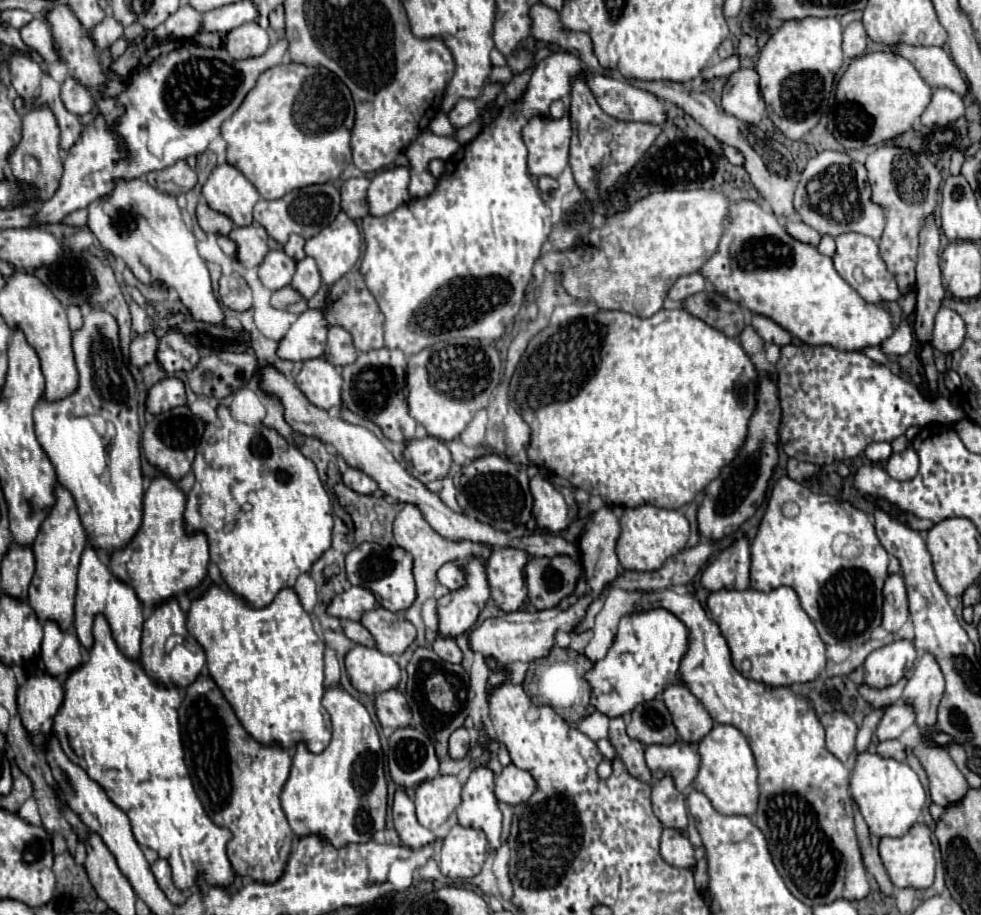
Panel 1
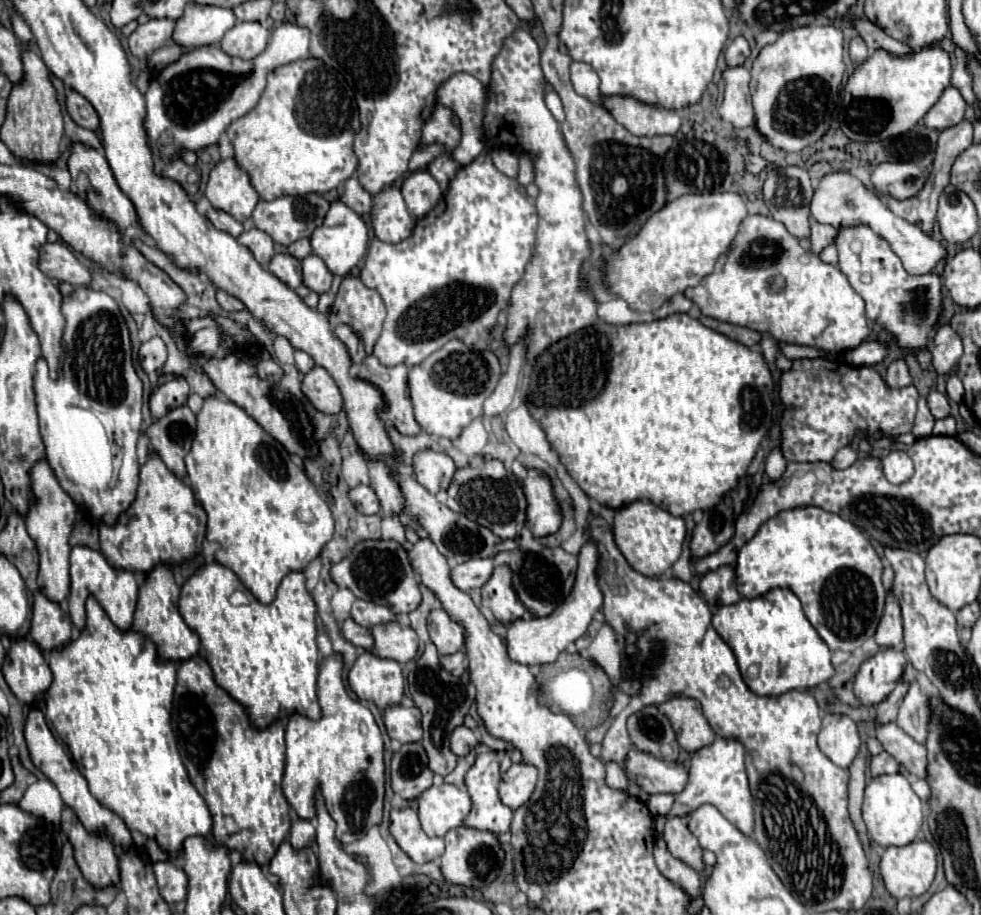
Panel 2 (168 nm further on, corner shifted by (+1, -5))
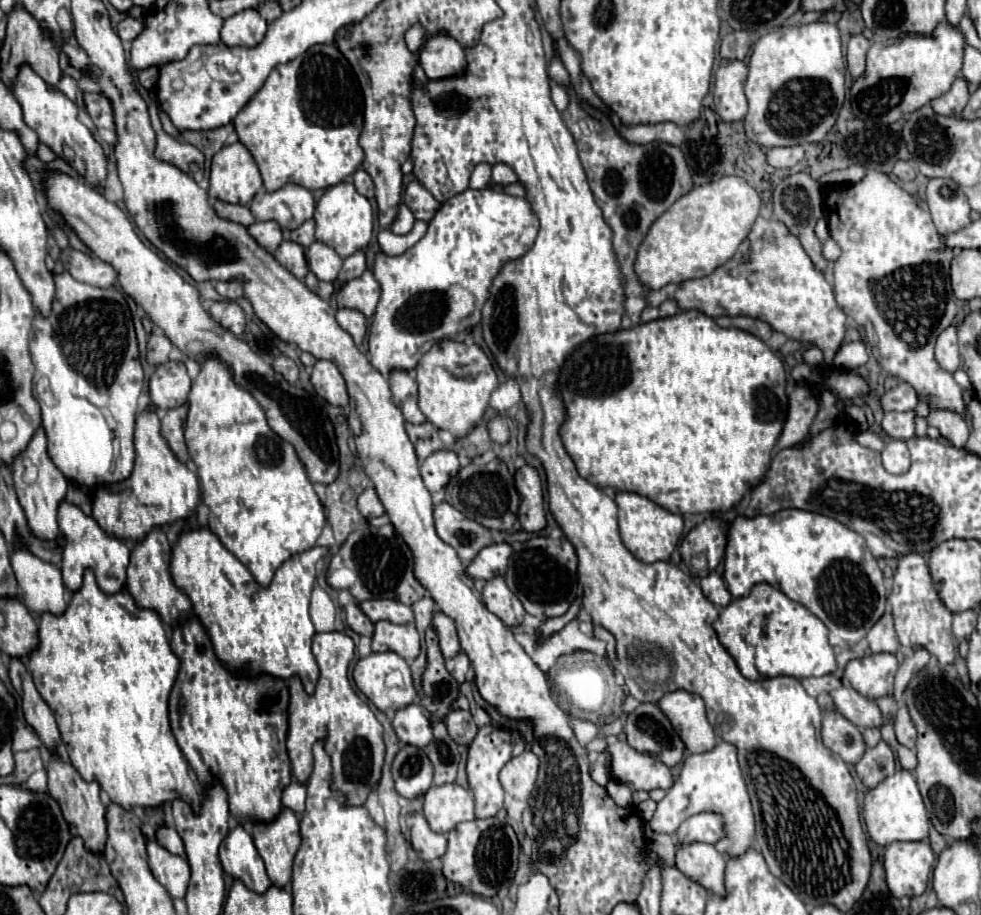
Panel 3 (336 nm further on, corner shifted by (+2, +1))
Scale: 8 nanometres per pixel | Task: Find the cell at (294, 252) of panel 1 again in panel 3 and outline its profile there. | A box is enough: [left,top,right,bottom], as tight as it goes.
[291,219,315,249]

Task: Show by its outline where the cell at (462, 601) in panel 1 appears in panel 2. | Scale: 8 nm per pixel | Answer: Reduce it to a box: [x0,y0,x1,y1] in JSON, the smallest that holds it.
[428,609,466,655]

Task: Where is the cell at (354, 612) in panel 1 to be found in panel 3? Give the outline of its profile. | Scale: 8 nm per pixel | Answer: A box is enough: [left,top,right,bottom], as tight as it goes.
[359,599,413,623]

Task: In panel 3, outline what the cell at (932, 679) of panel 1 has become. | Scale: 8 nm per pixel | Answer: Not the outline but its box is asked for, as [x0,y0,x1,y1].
[895,705,917,749]

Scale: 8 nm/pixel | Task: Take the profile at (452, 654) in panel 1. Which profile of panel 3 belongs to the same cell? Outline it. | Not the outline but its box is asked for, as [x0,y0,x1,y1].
[445,653,469,683]

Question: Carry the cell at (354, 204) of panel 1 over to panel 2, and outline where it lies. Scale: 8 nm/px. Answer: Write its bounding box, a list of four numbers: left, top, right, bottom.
[340,175,372,215]

